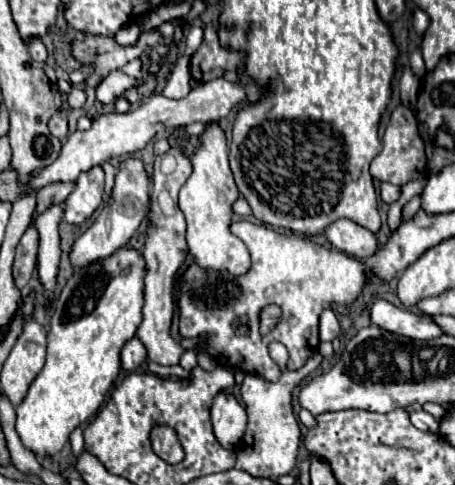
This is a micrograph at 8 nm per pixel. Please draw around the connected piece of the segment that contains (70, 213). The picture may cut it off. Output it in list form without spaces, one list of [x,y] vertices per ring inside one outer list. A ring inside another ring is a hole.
[[[94,167],[76,179],[76,189],[64,201],[64,219],[70,225],[84,223],[100,205],[104,197],[104,171]]]

